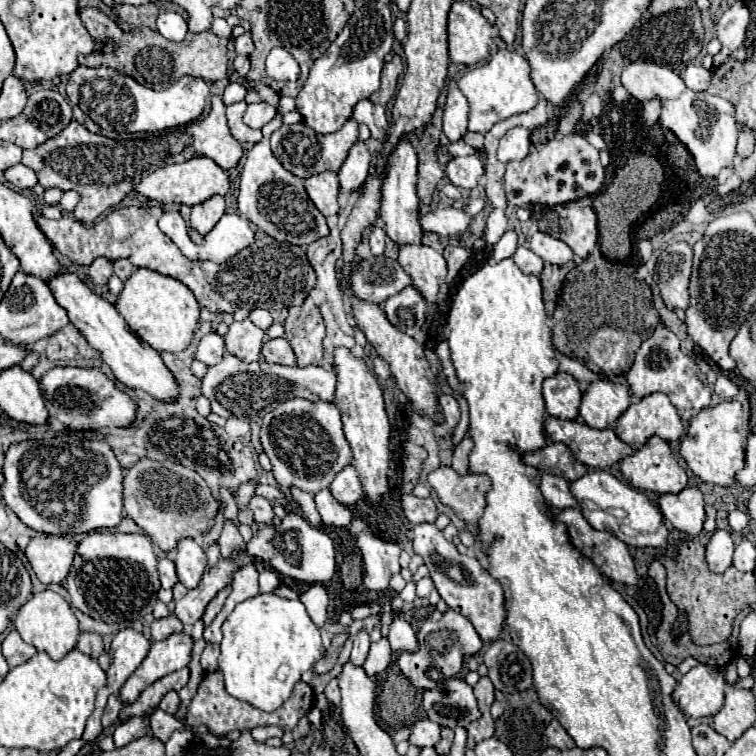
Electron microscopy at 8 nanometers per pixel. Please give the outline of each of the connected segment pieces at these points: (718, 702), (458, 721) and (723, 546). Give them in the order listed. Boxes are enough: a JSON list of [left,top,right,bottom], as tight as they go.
[[672,665,724,717],[422,679,480,727],[706,531,734,573]]

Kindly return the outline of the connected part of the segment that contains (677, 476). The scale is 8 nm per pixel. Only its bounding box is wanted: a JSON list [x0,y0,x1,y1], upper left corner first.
[620,437,688,495]

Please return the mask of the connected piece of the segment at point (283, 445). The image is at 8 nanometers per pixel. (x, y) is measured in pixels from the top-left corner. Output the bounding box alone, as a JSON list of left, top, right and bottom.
[260,397,352,495]

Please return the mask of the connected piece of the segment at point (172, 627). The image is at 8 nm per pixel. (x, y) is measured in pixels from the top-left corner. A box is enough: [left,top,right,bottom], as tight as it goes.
[150,615,184,641]

